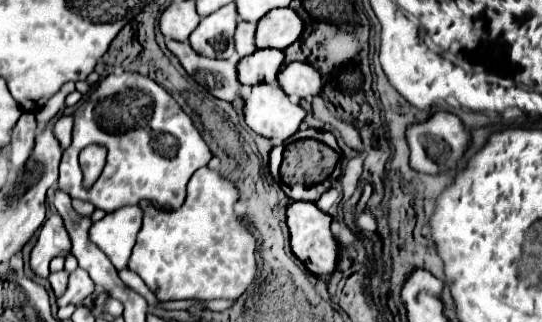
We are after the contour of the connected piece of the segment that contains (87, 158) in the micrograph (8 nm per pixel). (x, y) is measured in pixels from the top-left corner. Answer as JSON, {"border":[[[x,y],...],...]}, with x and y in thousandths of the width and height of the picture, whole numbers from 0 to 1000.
{"border":[[[164,450],[146,478],[146,506],[153,534],[153,575],[168,581],[185,547],[194,512],[197,466],[185,450]]]}

